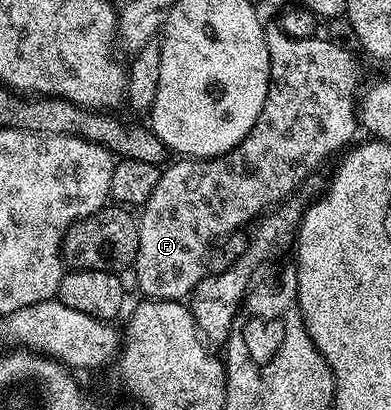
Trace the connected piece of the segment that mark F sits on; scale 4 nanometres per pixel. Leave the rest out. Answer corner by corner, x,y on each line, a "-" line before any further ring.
276,23
265,24
264,38
270,51
270,79
266,101
248,134
228,153
217,157
173,160
161,172
154,195
150,195
142,207
141,213
144,214
138,217
140,230
134,270
136,285
144,292
145,298
158,301
187,298
206,276
206,269
200,266
200,256
207,251
212,237
224,237
239,225
246,224
251,217
257,218
278,205
315,165
322,164
331,153
339,154
356,133
358,117
354,105
352,109
352,96
356,93
356,61
351,51
332,41
323,41
320,35
310,39
288,37

